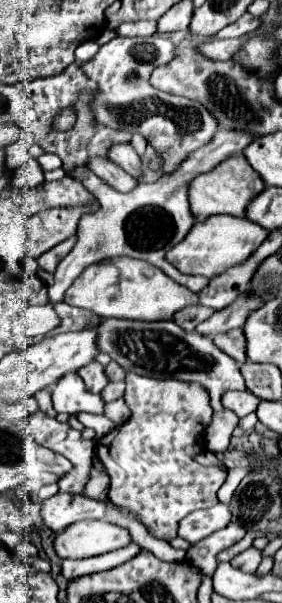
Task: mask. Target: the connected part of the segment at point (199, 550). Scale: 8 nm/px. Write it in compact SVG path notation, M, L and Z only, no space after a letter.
M230 523L224 529L214 531L212 535L208 535L206 539L194 543L188 551L186 551L186 561L196 565L204 575L212 577L212 571L216 569L216 555L220 551L224 551L226 547L238 543L242 537L246 535L244 527L236 527L236 523Z

